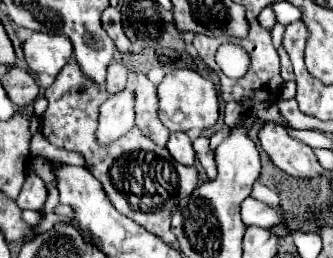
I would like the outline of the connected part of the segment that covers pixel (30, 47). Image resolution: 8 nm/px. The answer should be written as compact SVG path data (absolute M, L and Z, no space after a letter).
M32 32L32 36L24 42L24 56L32 72L46 72L50 76L56 76L70 60L72 44L62 34Z

